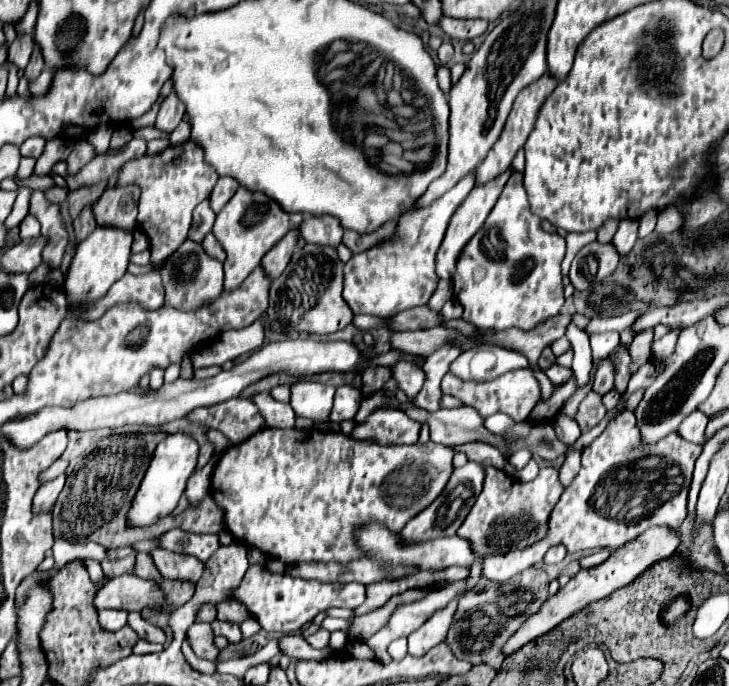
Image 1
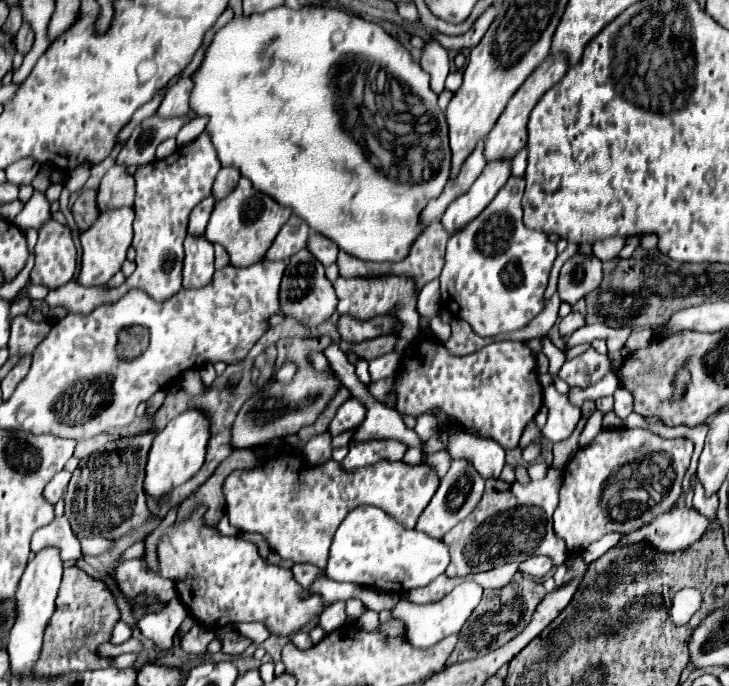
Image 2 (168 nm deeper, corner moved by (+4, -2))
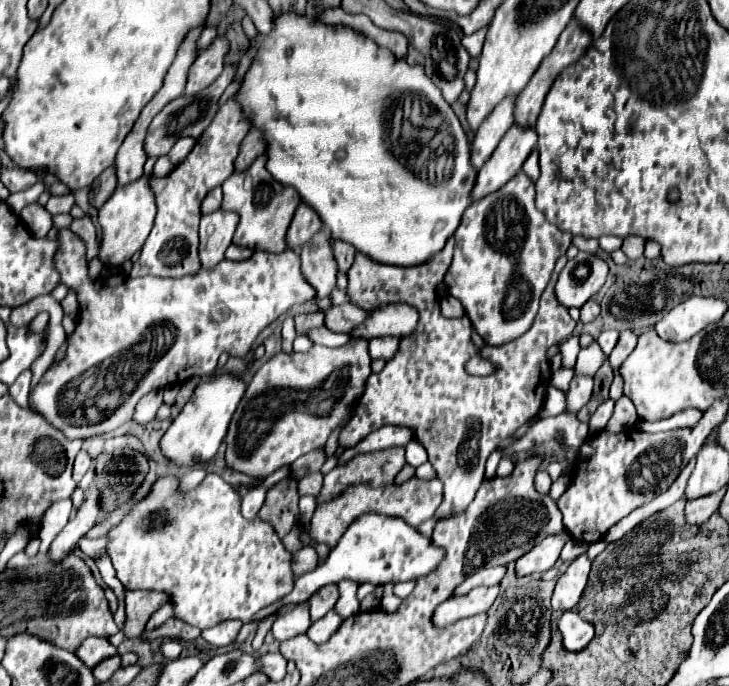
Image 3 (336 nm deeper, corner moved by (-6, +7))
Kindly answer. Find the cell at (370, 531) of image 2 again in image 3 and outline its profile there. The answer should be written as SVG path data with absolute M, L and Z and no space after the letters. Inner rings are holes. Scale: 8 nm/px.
M361 515L351 527L343 533L339 543L331 549L323 567L317 567L311 573L305 573L295 581L293 591L283 599L285 603L305 603L315 591L325 585L339 583L343 579L355 583L399 583L411 581L431 573L443 559L443 551L435 549L431 539L423 537L417 529L407 527L399 519L387 519L385 515Z

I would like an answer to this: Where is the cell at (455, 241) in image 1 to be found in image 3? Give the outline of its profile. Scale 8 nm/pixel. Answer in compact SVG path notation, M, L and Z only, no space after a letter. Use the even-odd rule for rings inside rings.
M513 125L487 163L479 169L473 199L481 199L483 195L495 193L501 185L505 185L515 173L521 169L529 153L537 147L537 131L535 127Z

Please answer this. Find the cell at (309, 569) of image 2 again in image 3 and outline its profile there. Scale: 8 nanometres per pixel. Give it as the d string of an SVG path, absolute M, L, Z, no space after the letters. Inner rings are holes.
M301 547L297 553L291 555L291 569L295 577L313 571L315 563L317 563L317 553L313 547Z

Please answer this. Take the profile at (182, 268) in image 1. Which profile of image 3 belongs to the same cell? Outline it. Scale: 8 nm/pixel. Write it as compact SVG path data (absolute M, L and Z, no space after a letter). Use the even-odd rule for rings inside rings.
M223 209L201 217L199 257L203 267L215 267L215 263L223 261L225 249L231 245L231 237L235 233L237 223L239 215Z

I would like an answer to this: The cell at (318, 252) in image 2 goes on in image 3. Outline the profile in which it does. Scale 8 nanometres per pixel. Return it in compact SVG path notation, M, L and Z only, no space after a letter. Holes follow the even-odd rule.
M333 241L333 253L339 265L341 273L347 273L349 267L353 265L355 259L355 247L351 247L349 243L341 243L341 241Z

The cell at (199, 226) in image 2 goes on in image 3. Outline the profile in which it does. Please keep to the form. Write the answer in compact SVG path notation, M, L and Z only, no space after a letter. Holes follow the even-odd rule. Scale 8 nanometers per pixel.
M215 187L215 189L213 189L213 191L209 191L209 193L207 193L207 197L203 199L201 211L203 211L203 213L217 211L217 209L221 207L221 199L223 199L223 195L221 195L221 187Z

